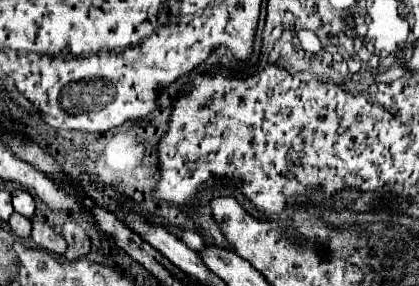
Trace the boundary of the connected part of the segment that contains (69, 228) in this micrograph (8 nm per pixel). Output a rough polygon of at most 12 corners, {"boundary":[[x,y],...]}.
{"boundary":[[75,220],[65,222],[63,238],[69,244],[67,260],[89,254],[91,240]]}

